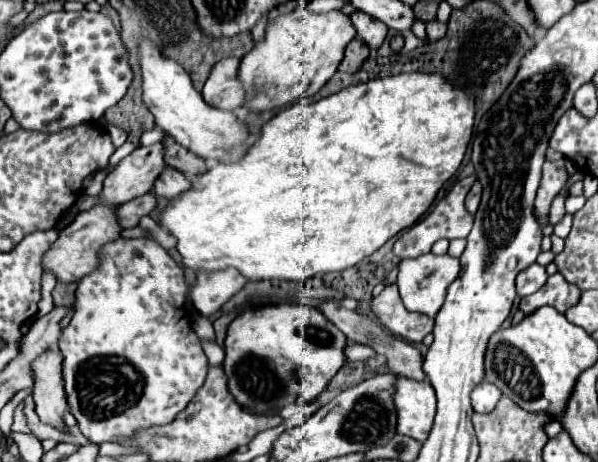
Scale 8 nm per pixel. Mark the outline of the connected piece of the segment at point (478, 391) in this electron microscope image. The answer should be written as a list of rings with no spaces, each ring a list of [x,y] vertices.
[[[482,381],[482,383],[472,391],[472,395],[470,395],[474,411],[476,411],[476,413],[490,413],[490,411],[496,407],[500,395],[502,395],[502,393],[500,393],[500,389],[498,389],[496,385],[492,385],[492,383],[488,383],[488,381]]]

